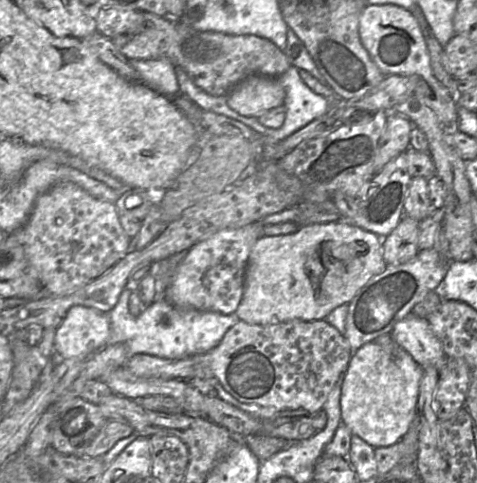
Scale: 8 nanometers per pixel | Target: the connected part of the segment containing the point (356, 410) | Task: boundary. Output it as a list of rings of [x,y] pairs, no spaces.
[[[375,342],[363,345],[353,353],[344,376],[340,400],[342,424],[374,448],[397,443],[416,417],[422,374],[423,368],[399,346],[382,347]]]

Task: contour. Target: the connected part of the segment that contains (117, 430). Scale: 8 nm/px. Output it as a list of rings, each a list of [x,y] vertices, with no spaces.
[[[108,419],[86,448],[84,457],[98,458],[110,451],[121,439],[135,434],[134,428],[125,421]]]

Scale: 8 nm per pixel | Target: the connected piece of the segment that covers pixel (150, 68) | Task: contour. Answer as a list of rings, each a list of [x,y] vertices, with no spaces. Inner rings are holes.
[[[130,59],[129,64],[140,74],[144,83],[153,87],[157,92],[168,97],[179,95],[176,70],[168,59]]]

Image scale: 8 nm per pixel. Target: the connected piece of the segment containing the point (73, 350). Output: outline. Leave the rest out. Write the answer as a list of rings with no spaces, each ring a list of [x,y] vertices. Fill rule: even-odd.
[[[73,306],[56,329],[54,351],[61,360],[90,358],[109,343],[110,332],[108,313]]]

